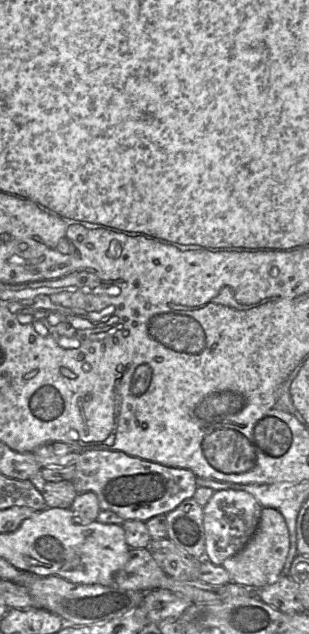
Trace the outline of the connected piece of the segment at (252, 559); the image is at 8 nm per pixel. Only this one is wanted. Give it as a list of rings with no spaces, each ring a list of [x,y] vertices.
[[[262,508],[258,526],[250,541],[240,552],[224,560],[221,566],[230,575],[231,582],[249,589],[260,589],[281,575],[289,547],[289,532],[282,514],[274,508]]]

